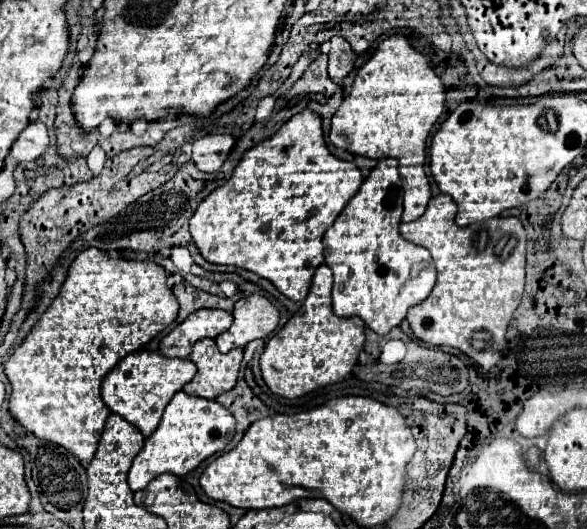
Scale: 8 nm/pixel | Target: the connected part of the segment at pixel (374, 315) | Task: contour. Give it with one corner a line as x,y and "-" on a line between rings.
382,159
372,169
370,177
362,183
360,191
348,201
344,211
338,215
334,225
324,233
324,257
326,265
334,273
334,289
332,289
332,307
338,317
360,317
374,333
386,335
400,321
406,317
406,311
420,301
424,301
434,283
436,283
436,269
428,249
418,247
406,241
400,231
400,217
402,217
402,185
398,177
398,161
396,159

